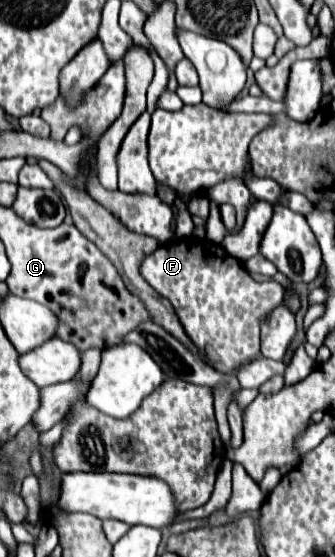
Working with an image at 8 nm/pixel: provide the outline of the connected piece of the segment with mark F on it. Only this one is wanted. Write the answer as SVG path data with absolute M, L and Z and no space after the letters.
M189 236L187 240L175 240L169 244L161 244L153 254L149 254L141 264L143 278L161 294L167 296L167 300L173 304L187 336L207 354L209 364L219 372L235 372L243 364L249 364L255 360L259 352L261 342L261 322L263 318L275 310L275 306L283 304L285 288L275 280L257 282L253 280L243 264L231 256L223 246L209 242L207 238L195 240Z

